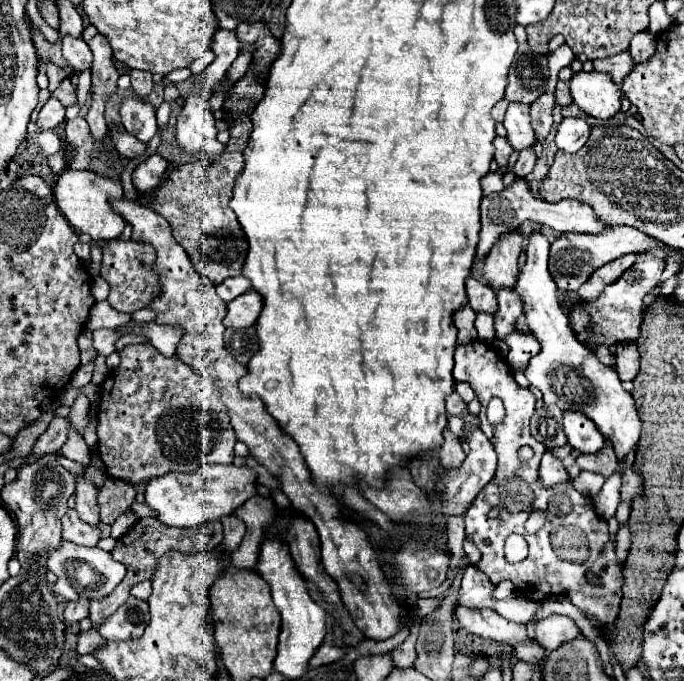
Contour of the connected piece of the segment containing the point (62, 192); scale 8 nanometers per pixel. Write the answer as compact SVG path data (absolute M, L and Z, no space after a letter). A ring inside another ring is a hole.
M64 169L64 173L60 173L54 187L54 201L76 233L88 233L96 241L110 241L120 237L126 225L126 221L112 209L110 203L112 197L118 197L118 193L120 193L120 185L114 179L102 177L92 171Z

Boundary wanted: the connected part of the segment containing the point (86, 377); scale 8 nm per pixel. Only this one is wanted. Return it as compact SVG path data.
M80 365L72 374L70 385L73 387L82 387L91 381L94 365Z

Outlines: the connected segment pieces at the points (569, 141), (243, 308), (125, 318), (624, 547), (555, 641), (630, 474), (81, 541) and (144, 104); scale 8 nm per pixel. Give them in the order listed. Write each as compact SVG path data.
M582 117L562 119L562 123L556 129L556 145L558 145L558 149L562 149L566 153L576 153L588 141L590 129L592 127Z
M250 289L248 293L236 297L228 303L228 313L224 317L226 327L252 327L262 311L264 303L260 293Z
M107 300L96 302L89 311L86 328L96 330L99 328L116 329L131 320L131 315L116 311Z
M628 523L620 525L620 529L618 529L616 547L618 547L618 557L620 557L620 559L626 559L628 549L630 549L630 529L628 529Z
M550 615L542 621L536 623L536 635L534 641L546 649L552 651L556 647L560 647L564 641L572 641L580 635L580 629L576 627L576 623L570 617L564 615Z
M634 467L626 469L624 471L624 477L622 477L622 489L620 489L620 495L624 501L634 501L642 491L642 479L640 475L634 471Z
M68 509L68 513L62 517L62 539L84 547L96 547L100 541L100 529L84 523L76 511Z
M122 99L120 101L120 117L126 131L140 141L148 143L158 131L156 125L156 107L144 99Z

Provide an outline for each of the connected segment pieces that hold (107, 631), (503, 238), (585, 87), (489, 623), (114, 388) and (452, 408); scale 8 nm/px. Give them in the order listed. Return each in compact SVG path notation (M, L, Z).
M128 597L128 601L124 605L120 605L120 609L100 625L98 633L106 641L138 639L144 633L148 621L150 621L148 603L144 603L136 597Z
M520 227L500 235L492 245L486 263L484 263L484 277L492 287L512 287L518 279L518 257L522 253L524 237Z
M580 71L570 81L574 103L596 119L612 119L622 105L622 89L612 77L598 71Z
M458 603L454 609L454 615L458 625L462 625L466 631L496 643L518 645L528 639L524 625L506 621L492 609L468 609Z
M128 345L120 351L118 369L114 369L100 385L98 407L98 449L110 477L136 485L172 471L196 471L208 463L228 465L234 459L234 443L236 433L210 377L194 373L192 367L178 357L164 357L152 345Z
M450 393L448 401L446 401L446 411L450 415L468 415L468 405L456 393Z

